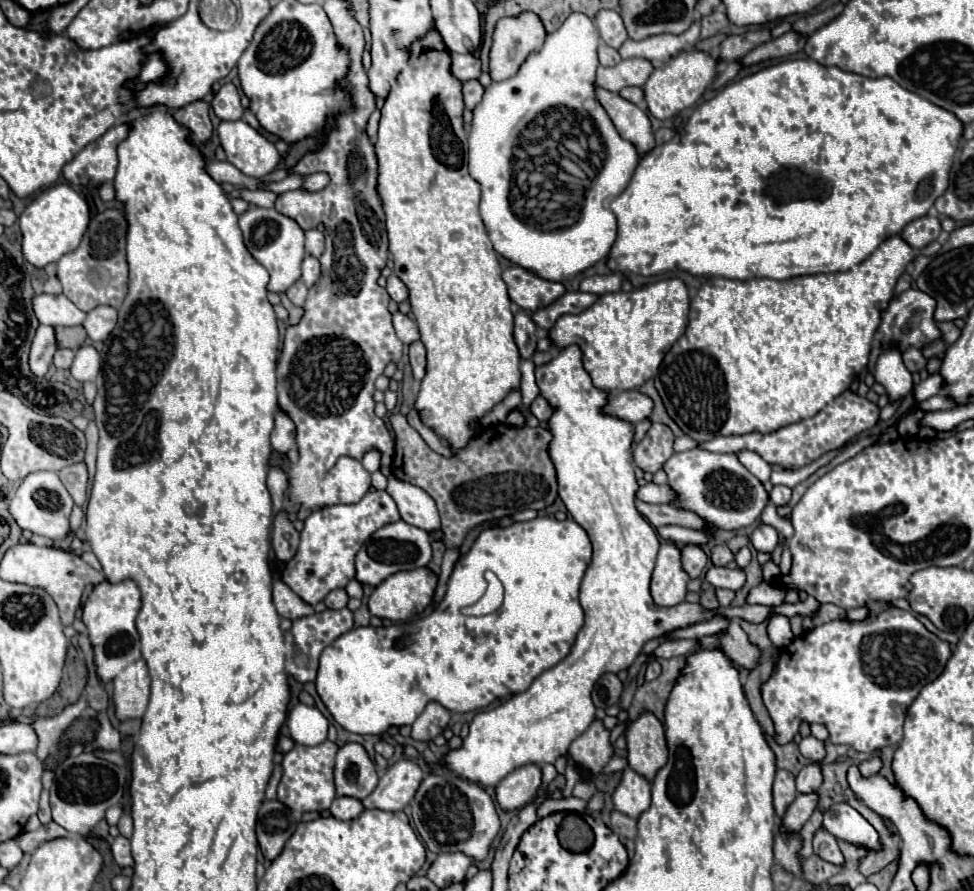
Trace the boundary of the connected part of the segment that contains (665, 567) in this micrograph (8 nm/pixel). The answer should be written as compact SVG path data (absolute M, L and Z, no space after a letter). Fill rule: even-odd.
M667 543L661 545L651 577L651 597L659 607L675 607L685 601L687 573L681 567L681 551Z

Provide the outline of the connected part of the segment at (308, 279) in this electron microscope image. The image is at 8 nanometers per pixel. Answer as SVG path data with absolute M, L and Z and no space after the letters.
M307 255L307 257L305 257L305 261L303 261L303 275L301 275L303 283L305 283L307 287L313 287L313 285L319 281L319 277L321 277L319 259L315 259L315 257Z

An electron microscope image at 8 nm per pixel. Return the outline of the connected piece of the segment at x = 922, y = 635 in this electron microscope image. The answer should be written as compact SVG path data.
M897 607L879 613L873 621L849 623L841 619L823 623L781 649L769 681L761 685L763 703L775 723L775 741L779 745L787 745L797 735L799 725L807 721L825 725L831 743L843 743L863 753L895 745L903 737L905 709L909 709L927 683L935 681L943 673L949 657L951 645L947 641L927 631L913 613Z

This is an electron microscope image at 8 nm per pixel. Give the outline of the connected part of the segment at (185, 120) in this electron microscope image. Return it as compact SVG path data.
M199 99L195 103L189 103L187 107L173 109L171 113L177 123L181 123L183 127L187 127L191 131L191 143L195 147L201 147L211 139L213 125L209 119L209 103L207 101Z

